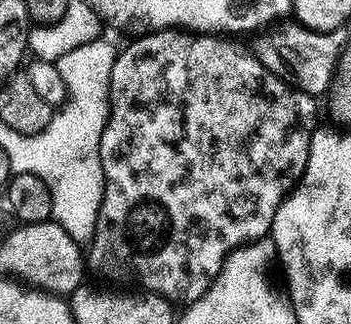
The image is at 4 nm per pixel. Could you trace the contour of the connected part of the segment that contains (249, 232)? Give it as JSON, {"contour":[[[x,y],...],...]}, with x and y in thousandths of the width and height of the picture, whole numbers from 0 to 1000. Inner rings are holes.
{"contour":[[[462,86],[416,102],[416,111],[373,127],[359,148],[348,145],[328,179],[328,204],[316,204],[311,373],[282,438],[299,605],[288,617],[271,722],[248,756],[248,815],[262,836],[268,827],[322,864],[370,864],[379,873],[370,880],[470,914],[496,941],[536,944],[578,920],[578,907],[624,846],[635,809],[672,765],[689,765],[721,741],[752,741],[775,719],[783,648],[795,648],[875,512],[892,404],[909,392],[906,312],[872,284],[855,284],[823,250],[798,247],[761,204],[744,198],[741,170],[724,151],[718,160],[661,108],[575,105],[521,86]]]}

